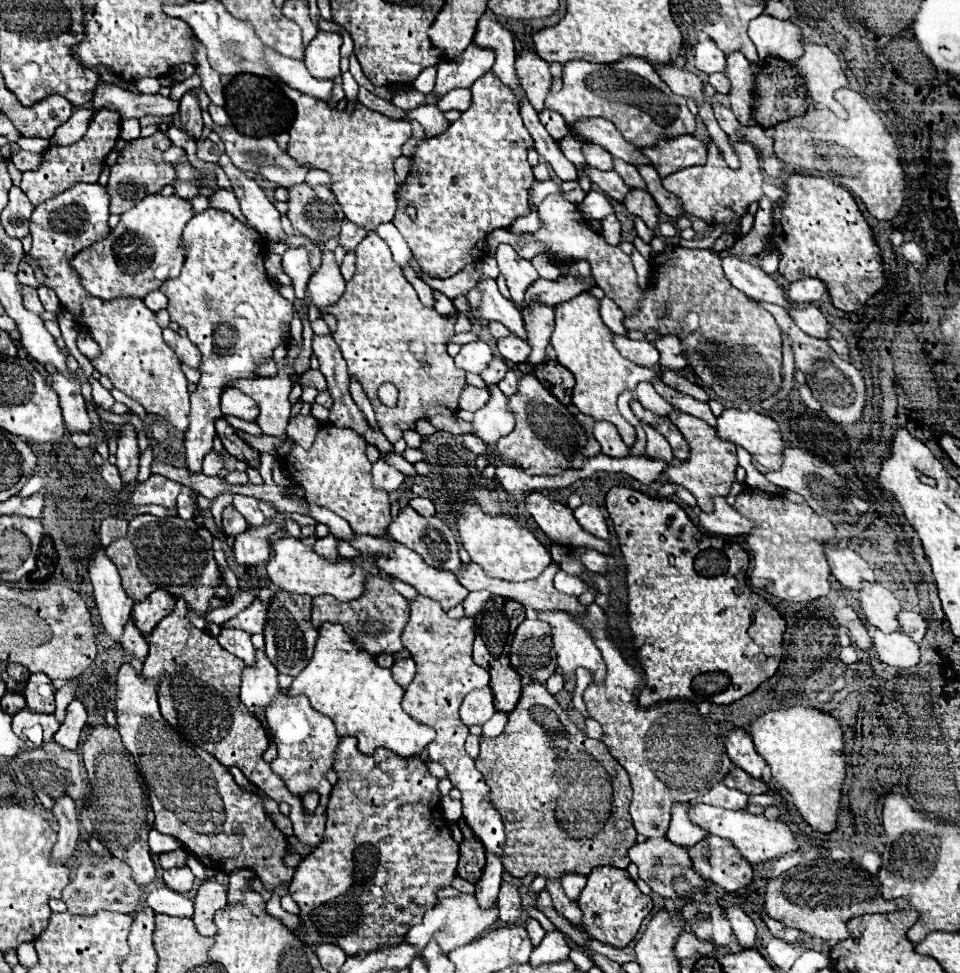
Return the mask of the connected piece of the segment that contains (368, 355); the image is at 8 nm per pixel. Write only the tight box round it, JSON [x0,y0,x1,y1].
[319,231,467,443]

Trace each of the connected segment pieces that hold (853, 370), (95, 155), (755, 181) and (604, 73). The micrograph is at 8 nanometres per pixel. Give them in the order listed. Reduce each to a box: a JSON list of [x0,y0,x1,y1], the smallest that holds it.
[[761,303,867,425],[21,109,121,205],[663,141,763,235],[545,59,695,149]]

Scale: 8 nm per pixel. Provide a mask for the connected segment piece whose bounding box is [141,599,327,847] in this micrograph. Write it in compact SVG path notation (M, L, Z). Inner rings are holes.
M177 601L173 613L157 623L149 635L149 655L143 663L143 677L151 679L165 675L159 685L159 705L161 715L193 745L209 751L221 765L239 767L243 775L263 789L273 801L291 805L291 823L295 837L305 845L319 845L325 831L325 807L317 807L315 813L303 809L303 799L289 793L283 779L271 771L271 765L263 761L267 749L267 733L263 725L249 713L249 709L239 701L239 681L241 681L243 661L229 651L225 651L215 637L197 629L189 621L187 603Z

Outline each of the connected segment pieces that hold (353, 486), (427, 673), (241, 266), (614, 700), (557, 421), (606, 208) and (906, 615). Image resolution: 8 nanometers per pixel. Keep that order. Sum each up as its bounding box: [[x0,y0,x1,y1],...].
[[287,423,393,537],[401,595,505,855],[161,209,293,473],[575,602,733,837],[495,375,587,475],[579,191,615,221],[899,611,927,641]]

